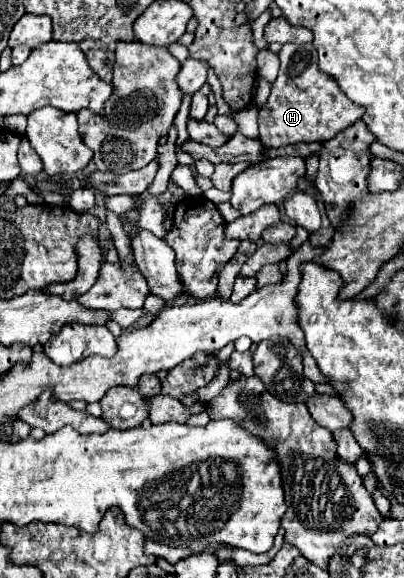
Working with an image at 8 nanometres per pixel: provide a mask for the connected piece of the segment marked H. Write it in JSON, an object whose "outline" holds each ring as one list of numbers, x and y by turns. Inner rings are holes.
{"outline":[[285,43,279,59,279,77,273,83,267,103,259,109,259,141,265,147,327,141,363,117,363,109,345,97,337,81,319,71,313,43]]}

